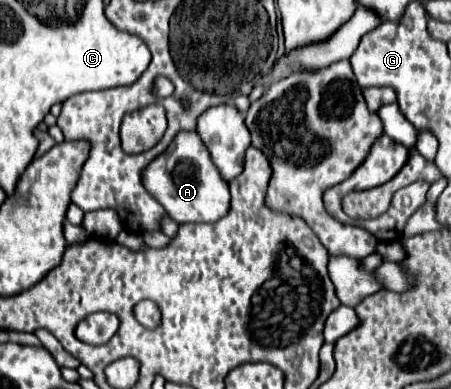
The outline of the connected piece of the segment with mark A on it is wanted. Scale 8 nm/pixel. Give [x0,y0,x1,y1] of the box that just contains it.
[142,130,230,224]

